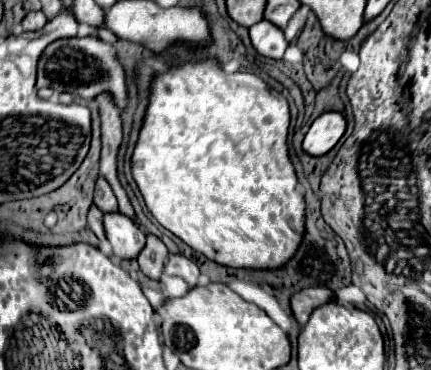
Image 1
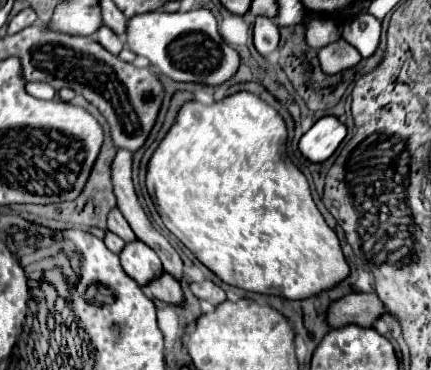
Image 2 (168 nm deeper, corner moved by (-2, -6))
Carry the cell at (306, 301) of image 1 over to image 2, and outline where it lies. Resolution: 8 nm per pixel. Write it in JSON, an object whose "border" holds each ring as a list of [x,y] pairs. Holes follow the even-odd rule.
{"border":[[[351,293],[339,301],[333,301],[327,311],[329,327],[343,327],[345,323],[355,323],[361,327],[373,327],[373,319],[383,313],[375,293]]]}

